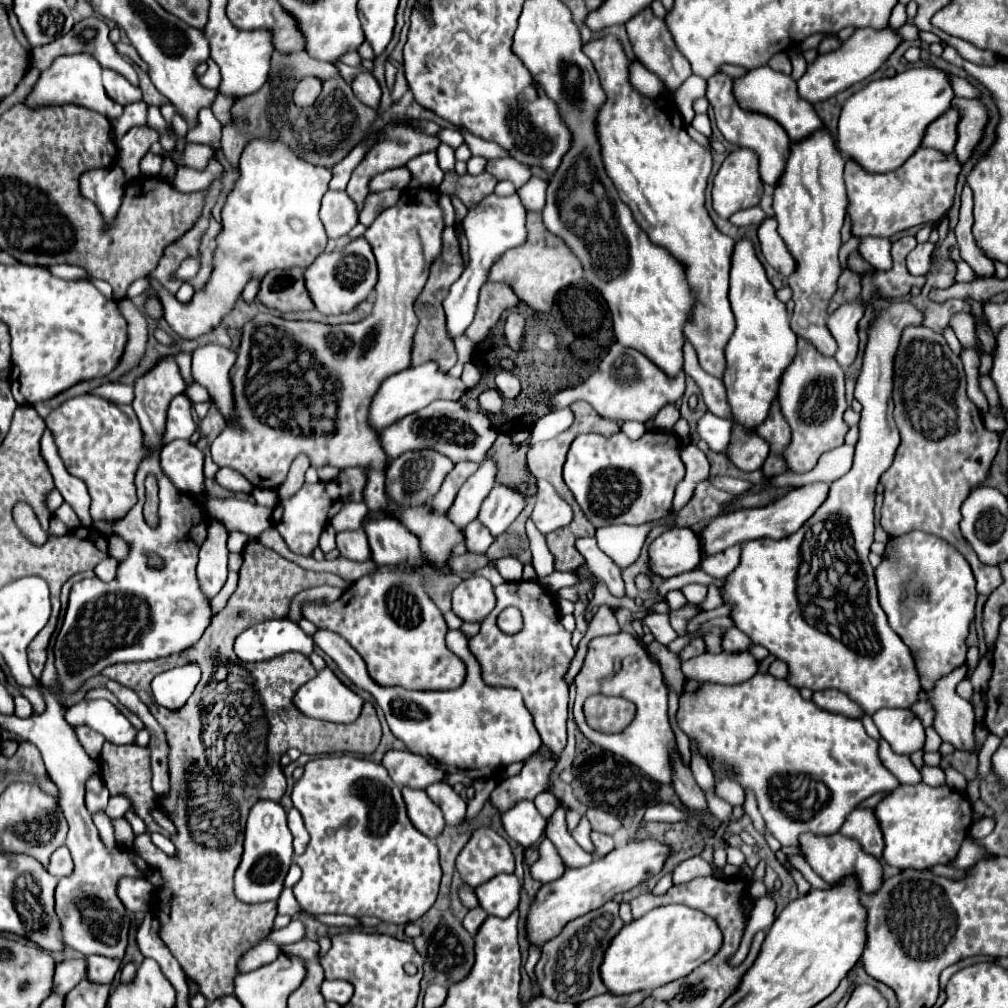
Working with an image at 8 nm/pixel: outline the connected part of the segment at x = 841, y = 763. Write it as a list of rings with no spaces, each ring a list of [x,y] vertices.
[[[761,672],[733,686],[701,682],[695,690],[681,692],[679,710],[675,716],[677,726],[709,762],[715,780],[727,778],[741,784],[745,790],[753,790],[767,830],[783,846],[799,846],[799,836],[805,832],[817,836],[835,834],[859,802],[877,792],[891,792],[899,786],[897,778],[881,764],[877,756],[877,740],[865,732],[859,720],[843,714],[823,712],[811,700],[803,700],[799,692],[793,690],[795,686],[791,686],[787,680]]]

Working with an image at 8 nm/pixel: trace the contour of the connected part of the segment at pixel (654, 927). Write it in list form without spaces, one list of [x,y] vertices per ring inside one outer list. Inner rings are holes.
[[[673,904],[661,906],[639,920],[625,924],[611,940],[601,962],[601,980],[611,994],[623,996],[633,992],[651,992],[667,982],[683,978],[699,964],[707,962],[721,946],[721,934],[707,914]]]

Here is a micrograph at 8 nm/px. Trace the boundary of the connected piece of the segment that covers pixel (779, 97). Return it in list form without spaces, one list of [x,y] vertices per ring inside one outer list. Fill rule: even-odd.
[[[761,66],[761,68],[749,70],[745,76],[735,78],[735,96],[737,96],[739,104],[741,104],[745,110],[763,112],[763,114],[775,118],[775,120],[787,130],[787,134],[789,134],[789,138],[791,138],[793,142],[799,142],[801,138],[809,136],[813,130],[817,130],[817,128],[823,126],[823,122],[821,122],[821,118],[815,114],[813,106],[797,94],[797,84],[795,84],[795,80],[793,80],[789,74],[775,72],[775,70],[769,68],[769,66]]]

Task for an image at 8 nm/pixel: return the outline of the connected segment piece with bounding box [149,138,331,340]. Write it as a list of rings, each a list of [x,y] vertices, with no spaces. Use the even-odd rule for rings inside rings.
[[[259,138],[245,146],[241,154],[239,180],[235,182],[235,188],[229,192],[221,210],[221,232],[217,234],[217,248],[213,252],[213,272],[207,284],[199,292],[195,292],[195,296],[189,302],[179,302],[167,288],[149,277],[152,289],[159,292],[165,310],[165,321],[181,340],[195,340],[197,336],[215,330],[221,324],[221,320],[231,312],[235,300],[241,296],[247,282],[261,282],[271,270],[291,270],[295,266],[307,268],[325,250],[329,236],[319,218],[319,206],[323,194],[329,190],[329,180],[329,170],[301,162],[281,142],[263,142],[263,138]]]

